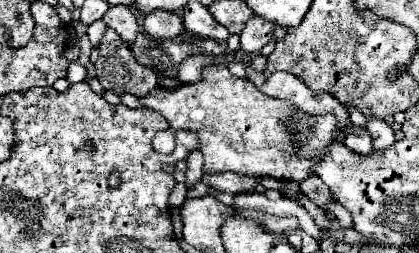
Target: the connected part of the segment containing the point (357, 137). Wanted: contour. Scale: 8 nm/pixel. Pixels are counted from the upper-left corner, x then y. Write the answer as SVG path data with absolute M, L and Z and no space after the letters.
M354 126L354 128L346 134L344 146L346 146L348 150L352 150L354 154L366 156L368 152L372 152L372 136L368 136L368 132L366 132L364 128Z

